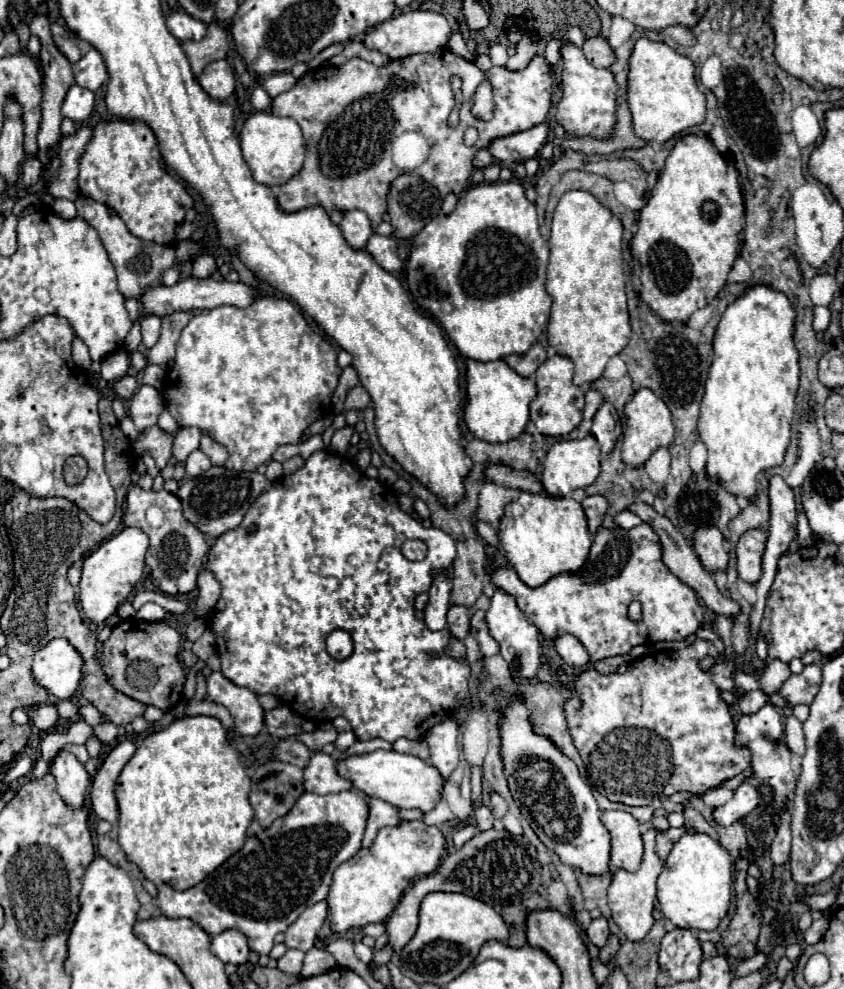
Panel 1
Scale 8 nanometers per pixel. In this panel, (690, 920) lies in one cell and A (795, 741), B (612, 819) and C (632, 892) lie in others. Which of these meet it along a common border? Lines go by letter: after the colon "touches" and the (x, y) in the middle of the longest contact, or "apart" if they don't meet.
A: apart
B: apart
C: touches (656, 883)

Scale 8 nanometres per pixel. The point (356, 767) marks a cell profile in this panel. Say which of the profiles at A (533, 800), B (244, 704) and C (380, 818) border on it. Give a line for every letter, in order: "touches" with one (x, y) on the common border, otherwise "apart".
A: apart
B: apart
C: touches (383, 800)

